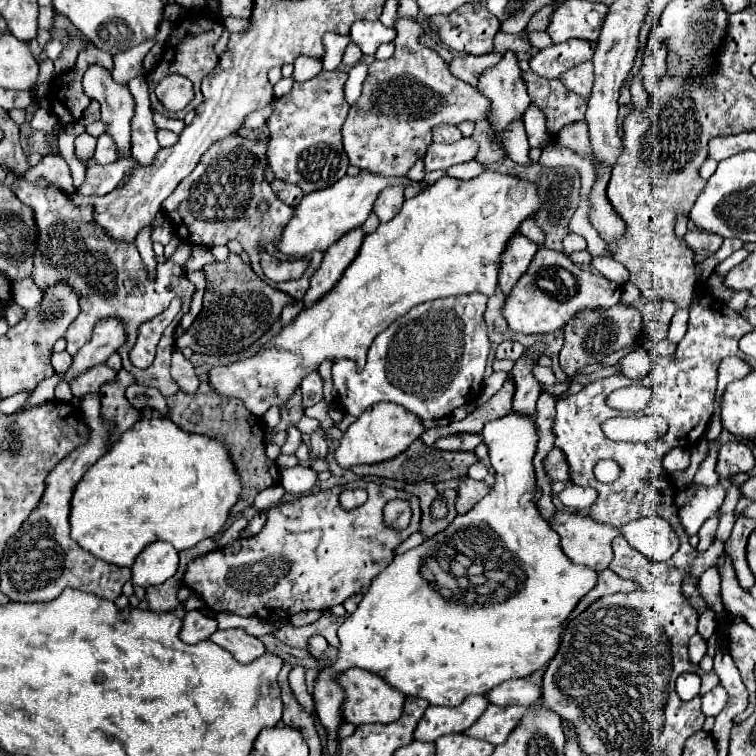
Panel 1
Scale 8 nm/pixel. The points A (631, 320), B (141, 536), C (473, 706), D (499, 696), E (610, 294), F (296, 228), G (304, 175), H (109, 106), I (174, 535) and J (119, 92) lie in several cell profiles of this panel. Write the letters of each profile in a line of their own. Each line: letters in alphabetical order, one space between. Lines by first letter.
A
B I
C
D
E
F
G
H J

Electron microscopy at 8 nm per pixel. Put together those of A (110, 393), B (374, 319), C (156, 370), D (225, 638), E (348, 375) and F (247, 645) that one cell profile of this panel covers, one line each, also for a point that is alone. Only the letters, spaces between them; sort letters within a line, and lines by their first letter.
A
B
C
D F
E

